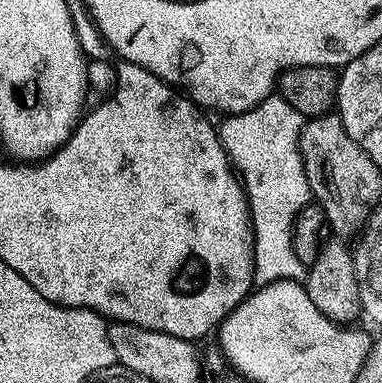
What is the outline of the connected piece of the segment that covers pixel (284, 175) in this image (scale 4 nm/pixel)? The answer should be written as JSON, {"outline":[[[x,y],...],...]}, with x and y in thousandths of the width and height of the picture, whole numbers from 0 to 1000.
{"outline":[[[712,243],[641,295],[592,303],[568,334],[573,371],[647,514],[668,619],[665,736],[678,744],[804,726],[804,700],[777,681],[762,627],[762,593],[772,585],[777,556],[819,520],[783,397],[783,350],[796,319],[798,303],[777,295],[757,264]]]}

